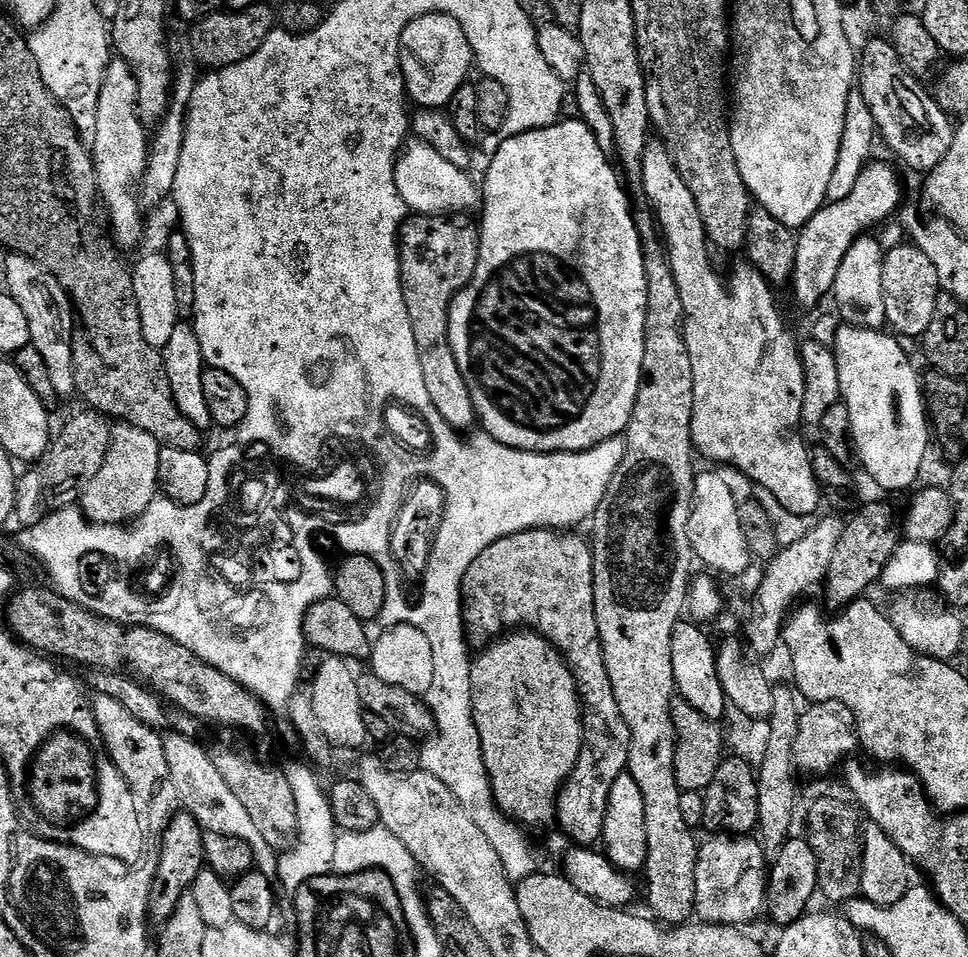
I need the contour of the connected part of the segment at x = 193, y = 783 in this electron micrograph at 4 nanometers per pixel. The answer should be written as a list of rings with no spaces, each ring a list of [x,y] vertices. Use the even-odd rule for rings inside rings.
[[[177,732],[167,733],[163,737],[163,748],[166,756],[167,768],[174,784],[179,805],[188,812],[201,828],[211,835],[229,836],[233,840],[244,843],[252,852],[252,861],[255,869],[266,877],[275,877],[278,873],[278,852],[266,842],[251,821],[246,806],[239,801],[230,786],[223,781],[222,774],[218,772],[215,759],[191,737],[183,736]]]

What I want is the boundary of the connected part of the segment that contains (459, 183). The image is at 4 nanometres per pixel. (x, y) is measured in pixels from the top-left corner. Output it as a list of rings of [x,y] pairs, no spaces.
[[[415,138],[409,139],[404,147],[400,149],[400,154],[396,158],[396,185],[398,192],[402,196],[402,202],[409,213],[421,216],[452,216],[453,214],[468,214],[471,208],[479,209],[482,204],[482,192],[474,181],[468,177],[469,173],[463,168],[454,166],[434,146]]]

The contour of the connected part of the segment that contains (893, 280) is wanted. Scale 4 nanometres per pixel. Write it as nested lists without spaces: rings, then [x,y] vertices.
[[[905,243],[901,248],[891,249],[889,247],[884,253],[882,294],[886,298],[887,327],[901,337],[916,336],[916,338],[920,338],[923,337],[934,318],[938,307],[936,295],[941,295],[942,289],[938,274],[932,268],[932,263],[917,247],[911,243]]]

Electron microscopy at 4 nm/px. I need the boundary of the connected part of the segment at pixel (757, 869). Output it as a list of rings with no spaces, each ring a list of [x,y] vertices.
[[[716,834],[713,840],[699,845],[696,854],[696,903],[695,911],[699,919],[707,924],[726,924],[729,926],[748,926],[765,911],[768,903],[769,861],[764,855],[764,845],[759,839],[751,840],[748,834]]]

